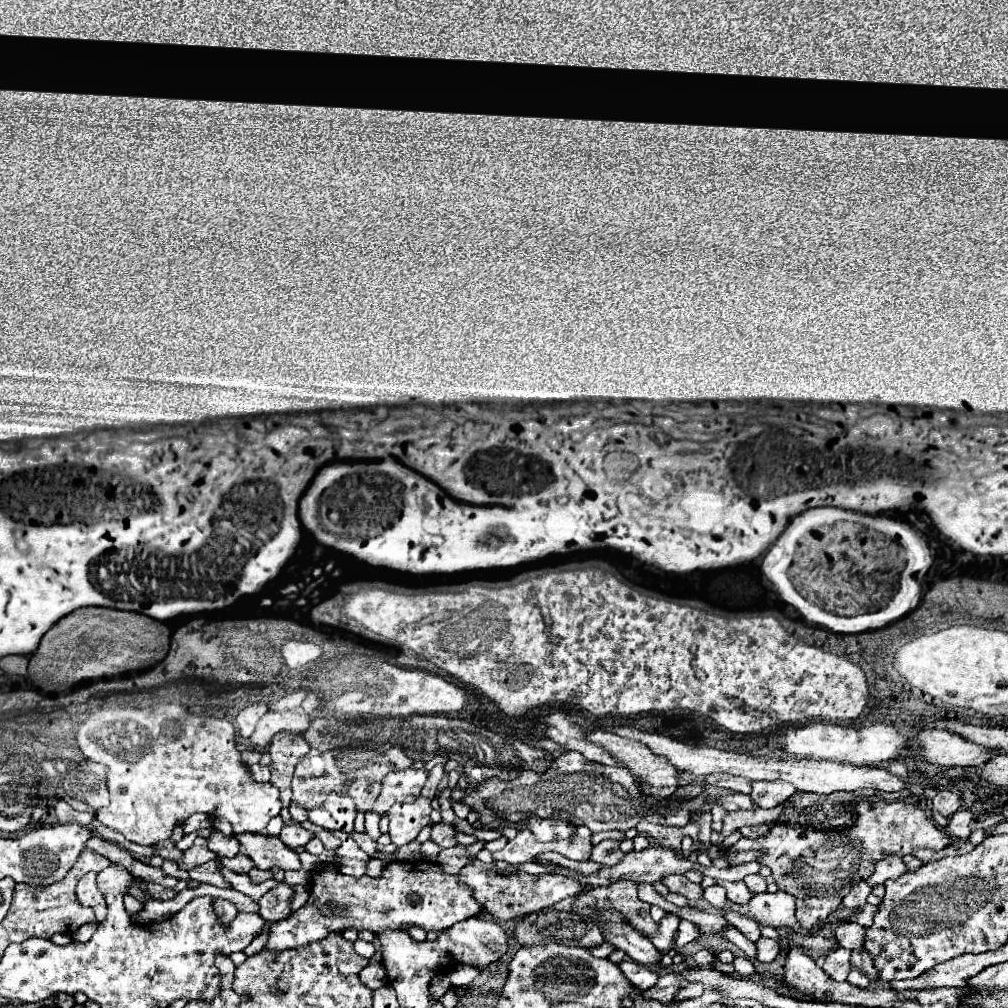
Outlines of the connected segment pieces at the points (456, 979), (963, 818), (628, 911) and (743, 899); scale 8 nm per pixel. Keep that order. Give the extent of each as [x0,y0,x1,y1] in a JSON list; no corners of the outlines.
[[450,967,480,987],[946,811,974,839],[572,881,658,935],[716,881,752,903]]

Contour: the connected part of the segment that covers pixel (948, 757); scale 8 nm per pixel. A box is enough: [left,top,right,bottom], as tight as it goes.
[916,729,996,767]

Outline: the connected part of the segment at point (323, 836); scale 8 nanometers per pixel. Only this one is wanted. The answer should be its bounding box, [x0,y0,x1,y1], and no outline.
[316,829,340,851]

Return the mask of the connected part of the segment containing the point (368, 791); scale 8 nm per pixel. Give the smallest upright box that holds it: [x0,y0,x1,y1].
[292,749,396,813]

